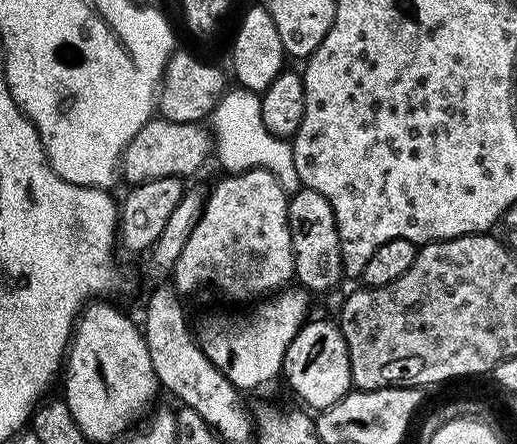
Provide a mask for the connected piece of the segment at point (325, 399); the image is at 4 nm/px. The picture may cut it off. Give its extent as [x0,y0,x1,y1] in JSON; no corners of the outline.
[281,319,353,413]

